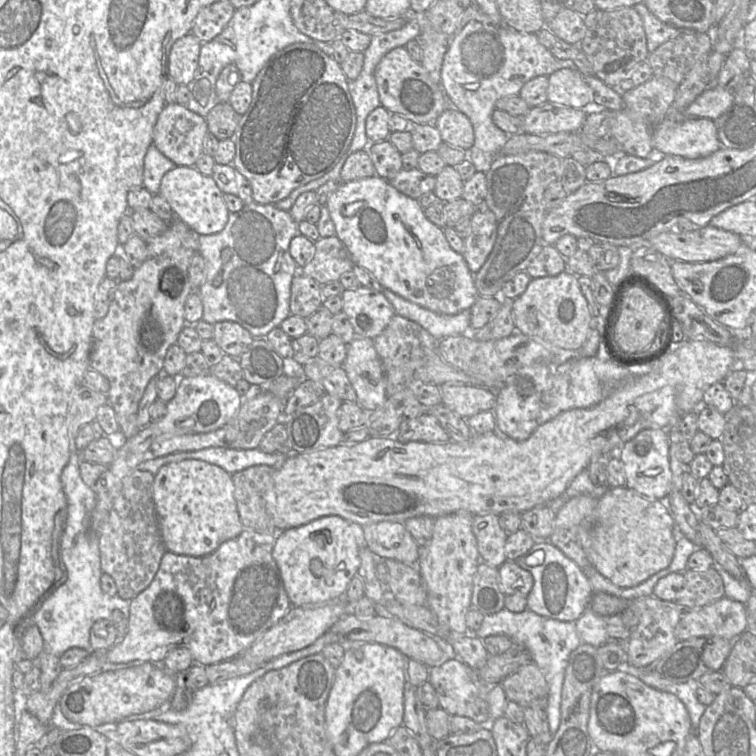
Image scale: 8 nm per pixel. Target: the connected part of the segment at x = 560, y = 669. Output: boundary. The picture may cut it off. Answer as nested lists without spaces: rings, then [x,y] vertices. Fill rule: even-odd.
[[[504,607],[497,613],[484,615],[480,627],[474,634],[480,639],[490,635],[505,635],[511,638],[515,645],[523,645],[530,652],[532,660],[539,667],[548,684],[547,716],[550,734],[554,736],[560,724],[562,687],[569,657],[571,652],[582,643],[575,622],[547,618],[529,609],[514,613]]]

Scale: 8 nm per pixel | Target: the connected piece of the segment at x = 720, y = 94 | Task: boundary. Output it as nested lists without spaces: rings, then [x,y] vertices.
[[[717,85],[702,92],[681,114],[682,117],[715,120],[733,103],[733,92]]]

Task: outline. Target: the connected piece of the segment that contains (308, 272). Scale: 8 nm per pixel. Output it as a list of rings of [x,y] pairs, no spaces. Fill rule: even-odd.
[[[336,235],[320,237],[314,244],[314,256],[303,268],[299,268],[301,273],[325,285],[338,281],[343,273],[352,270],[351,255]]]

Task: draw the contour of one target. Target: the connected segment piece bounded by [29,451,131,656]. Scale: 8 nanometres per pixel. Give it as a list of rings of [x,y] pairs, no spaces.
[[[71,452],[61,473],[61,484],[67,501],[66,523],[60,541],[63,578],[33,614],[29,623],[29,626],[38,626],[44,640],[44,649],[57,656],[73,647],[90,650],[91,626],[100,619],[110,620],[114,610],[120,610],[127,619],[130,614],[131,600],[123,599],[117,594],[110,596],[101,588],[100,578],[103,572],[100,564],[99,536],[97,532],[90,530],[90,516],[97,497],[80,475],[80,453]]]

